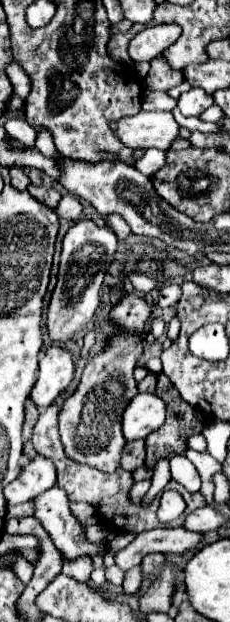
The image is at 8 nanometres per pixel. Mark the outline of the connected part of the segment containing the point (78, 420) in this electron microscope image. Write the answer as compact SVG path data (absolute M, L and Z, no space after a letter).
M125 292L121 300L109 312L109 324L115 326L115 334L109 336L105 348L95 354L81 376L77 390L63 402L59 414L59 432L65 446L65 454L97 470L115 472L121 462L121 450L125 438L121 434L121 416L127 404L137 394L137 382L133 370L143 352L143 332L151 318L151 306L137 294Z

